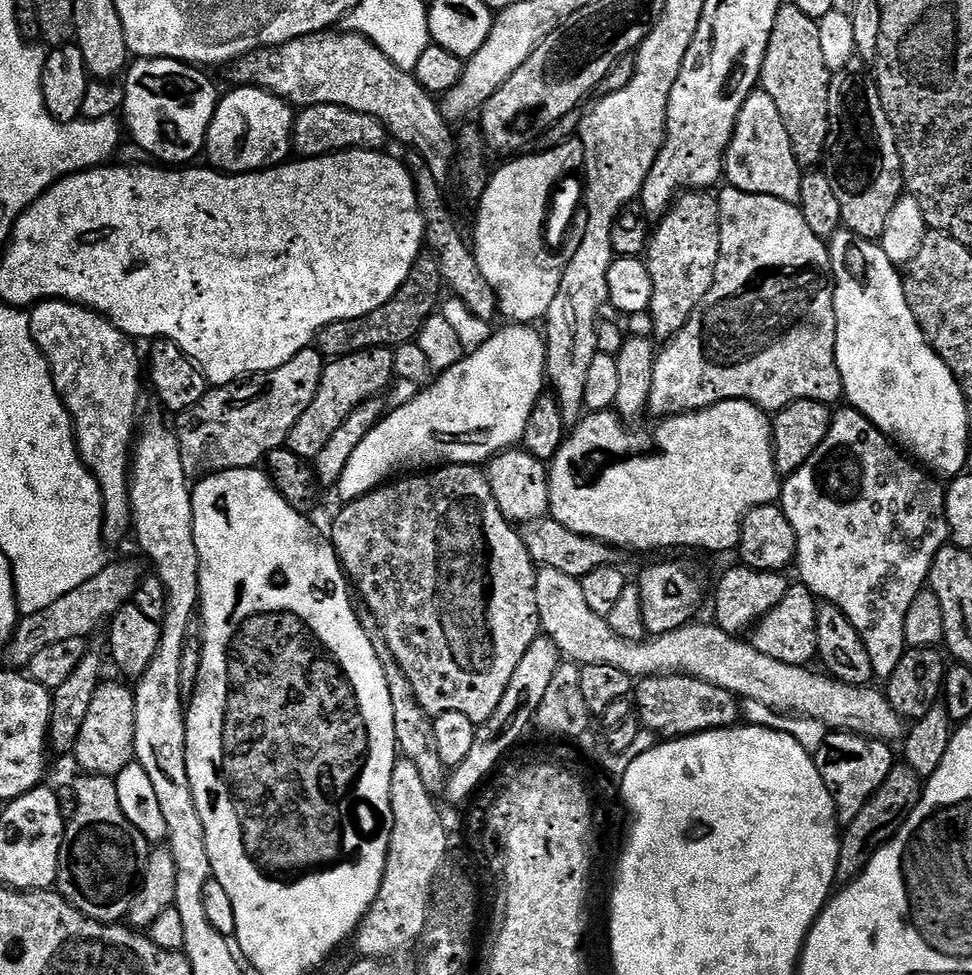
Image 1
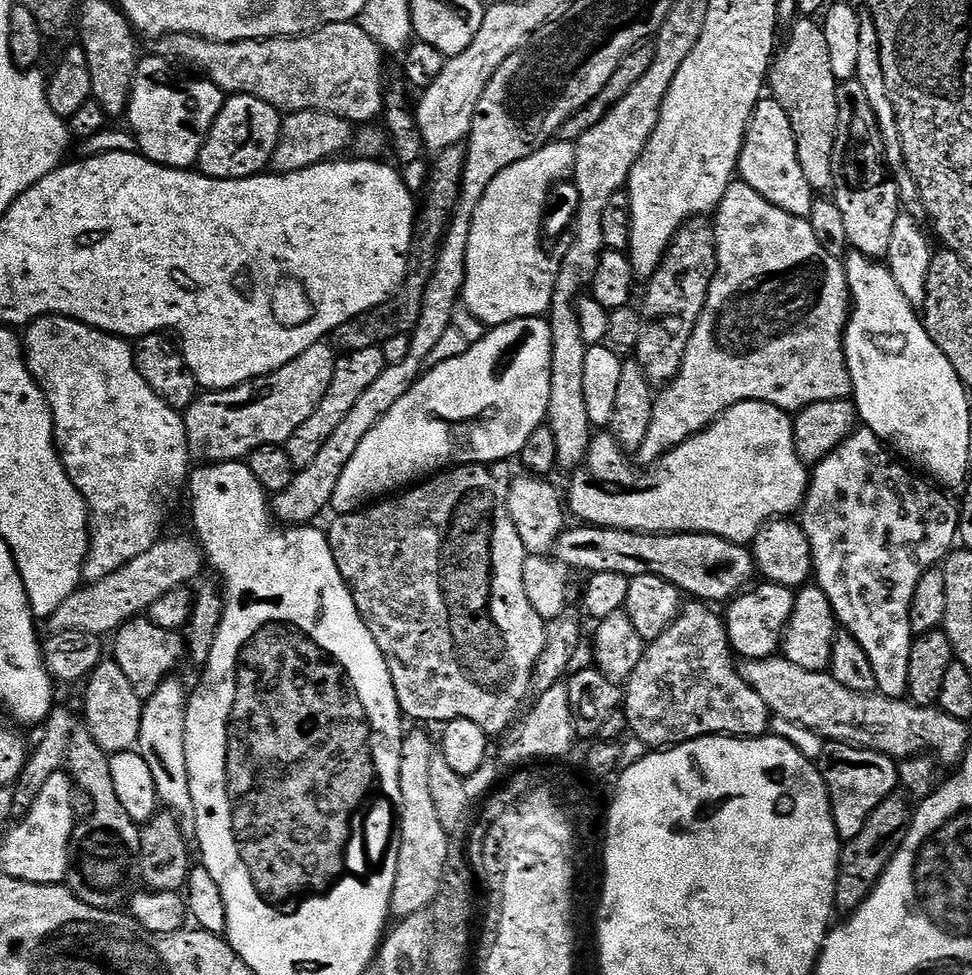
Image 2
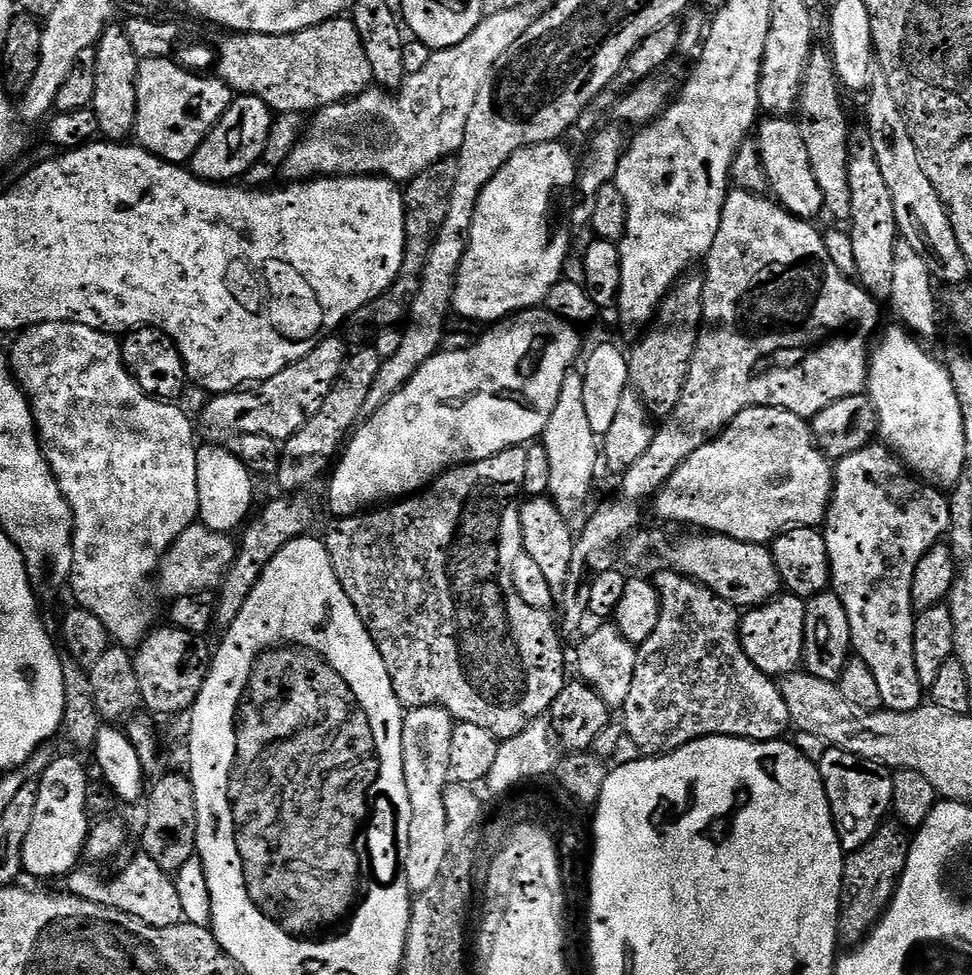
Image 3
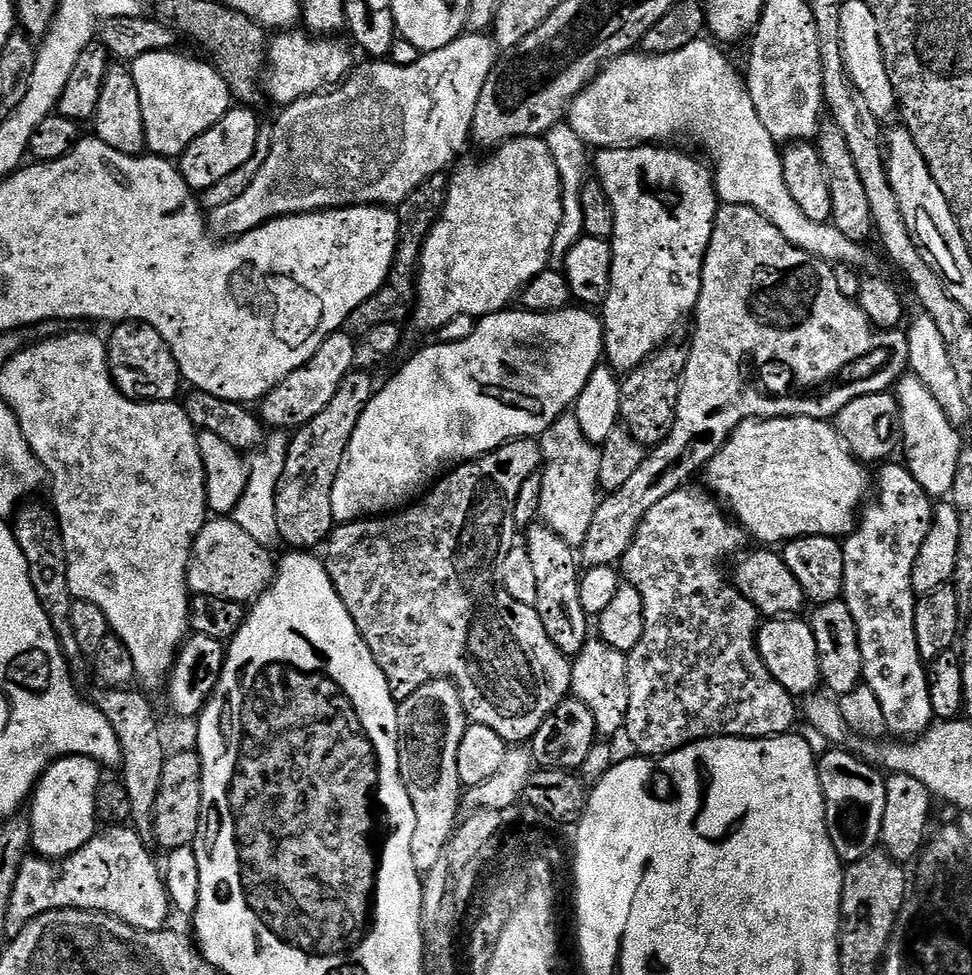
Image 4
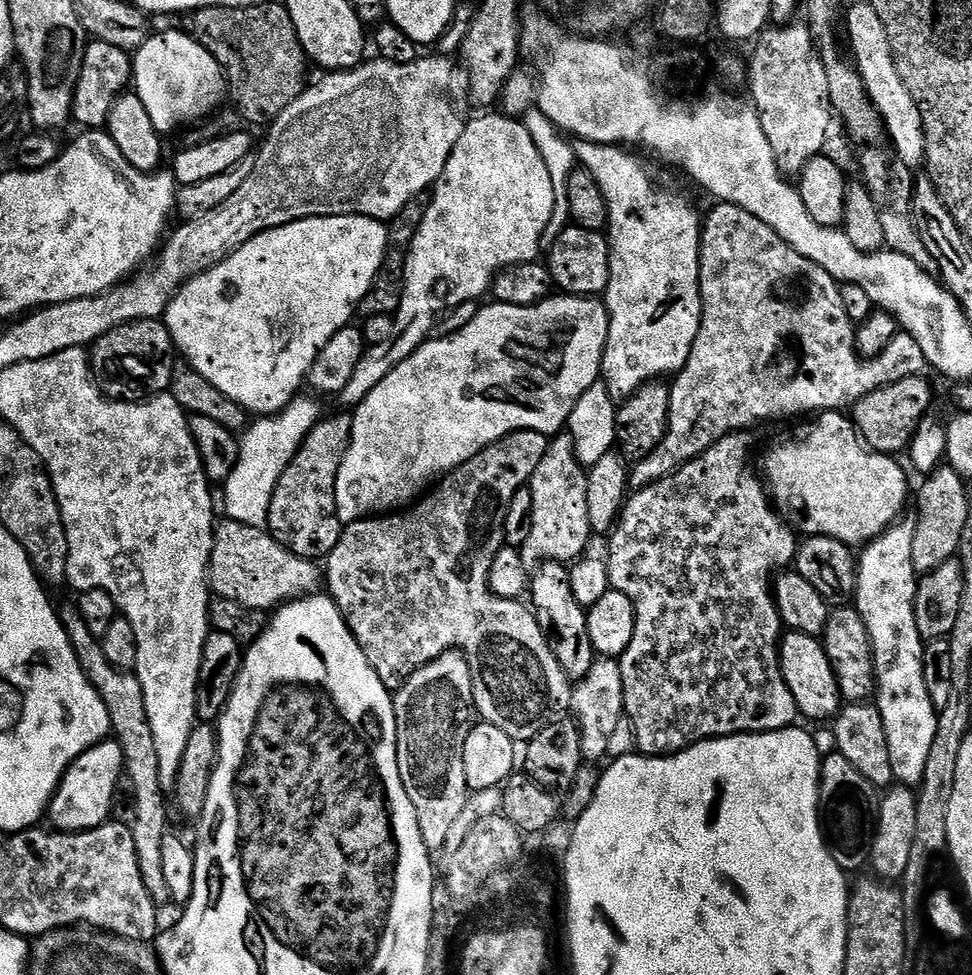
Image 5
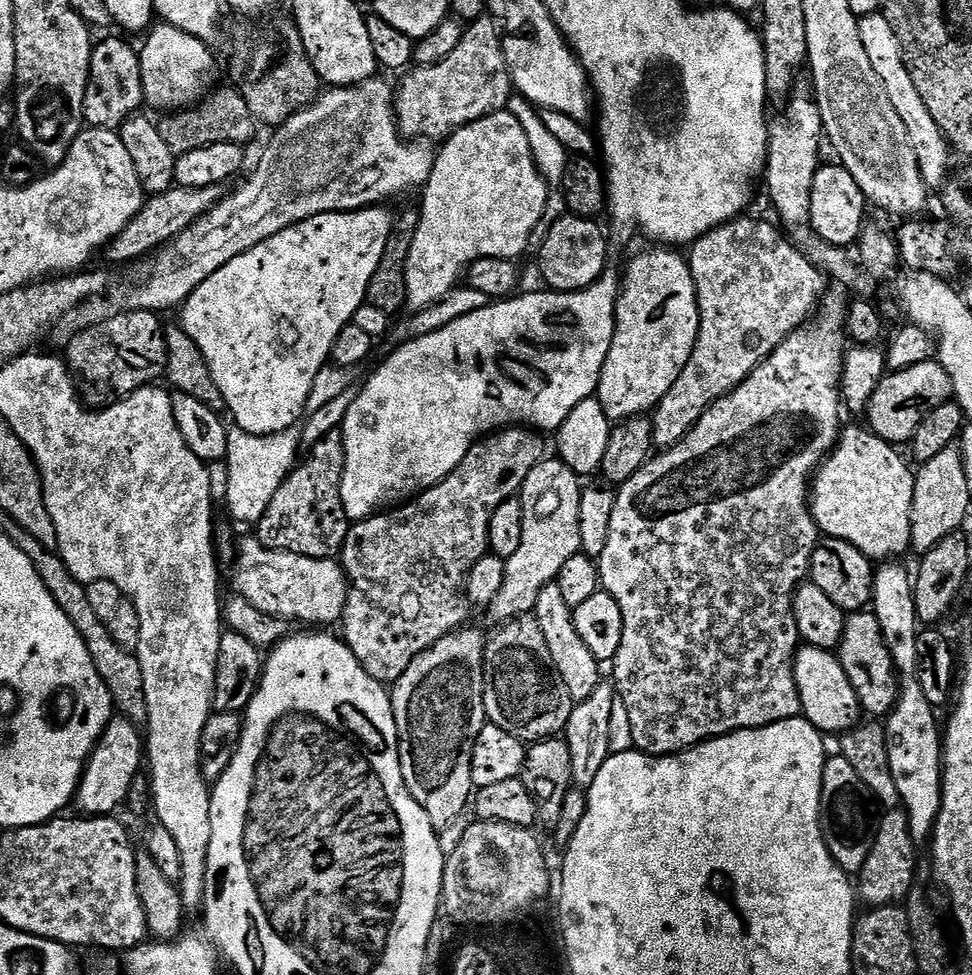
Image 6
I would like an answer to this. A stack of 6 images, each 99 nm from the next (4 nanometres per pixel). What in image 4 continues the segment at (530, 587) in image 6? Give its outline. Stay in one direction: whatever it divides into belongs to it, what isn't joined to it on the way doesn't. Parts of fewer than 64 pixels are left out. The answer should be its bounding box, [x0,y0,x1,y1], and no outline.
[538,414,602,546]

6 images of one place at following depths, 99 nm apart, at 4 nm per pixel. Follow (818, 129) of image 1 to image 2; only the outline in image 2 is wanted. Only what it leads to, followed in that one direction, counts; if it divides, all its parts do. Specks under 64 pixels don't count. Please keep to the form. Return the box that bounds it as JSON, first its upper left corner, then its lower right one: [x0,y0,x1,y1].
[766,18,838,194]

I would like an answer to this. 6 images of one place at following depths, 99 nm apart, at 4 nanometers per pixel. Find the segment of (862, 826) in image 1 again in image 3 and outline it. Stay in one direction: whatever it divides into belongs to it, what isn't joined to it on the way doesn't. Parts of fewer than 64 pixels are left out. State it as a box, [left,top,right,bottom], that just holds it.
[836,822,910,945]

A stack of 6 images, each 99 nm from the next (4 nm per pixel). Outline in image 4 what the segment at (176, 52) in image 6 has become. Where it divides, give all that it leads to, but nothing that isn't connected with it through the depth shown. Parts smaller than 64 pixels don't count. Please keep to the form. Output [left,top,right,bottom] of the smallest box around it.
[131,50,233,158]

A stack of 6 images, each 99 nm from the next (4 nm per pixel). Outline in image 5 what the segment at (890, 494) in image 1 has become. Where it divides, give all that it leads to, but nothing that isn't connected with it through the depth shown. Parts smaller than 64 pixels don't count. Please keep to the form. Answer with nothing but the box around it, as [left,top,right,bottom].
[854,518,938,789]

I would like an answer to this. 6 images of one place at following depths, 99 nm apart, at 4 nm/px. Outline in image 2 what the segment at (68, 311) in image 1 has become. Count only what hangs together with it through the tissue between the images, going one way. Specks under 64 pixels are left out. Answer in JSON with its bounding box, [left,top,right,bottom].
[22,316,190,581]

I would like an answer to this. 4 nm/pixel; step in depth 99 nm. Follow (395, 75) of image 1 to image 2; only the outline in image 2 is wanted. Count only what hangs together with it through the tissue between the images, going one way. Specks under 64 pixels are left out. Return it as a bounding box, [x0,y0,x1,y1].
[151,22,386,126]

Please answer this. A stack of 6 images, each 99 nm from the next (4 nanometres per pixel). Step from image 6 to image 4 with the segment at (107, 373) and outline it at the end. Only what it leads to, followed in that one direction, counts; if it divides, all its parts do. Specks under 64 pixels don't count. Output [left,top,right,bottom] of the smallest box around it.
[106,320,182,402]

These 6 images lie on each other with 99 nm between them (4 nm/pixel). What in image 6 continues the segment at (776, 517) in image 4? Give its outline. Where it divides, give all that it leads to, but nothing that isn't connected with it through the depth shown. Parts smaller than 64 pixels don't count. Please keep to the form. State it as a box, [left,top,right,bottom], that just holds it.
[810,427,916,562]

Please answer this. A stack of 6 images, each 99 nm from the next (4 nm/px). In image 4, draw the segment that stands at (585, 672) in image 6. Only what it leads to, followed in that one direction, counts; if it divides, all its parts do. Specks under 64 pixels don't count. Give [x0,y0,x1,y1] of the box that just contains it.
[526,526,590,658]

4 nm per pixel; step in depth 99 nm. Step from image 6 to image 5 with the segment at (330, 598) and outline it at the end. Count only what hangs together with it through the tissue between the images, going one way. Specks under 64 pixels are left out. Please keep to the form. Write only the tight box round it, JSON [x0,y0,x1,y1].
[208,518,322,610]

